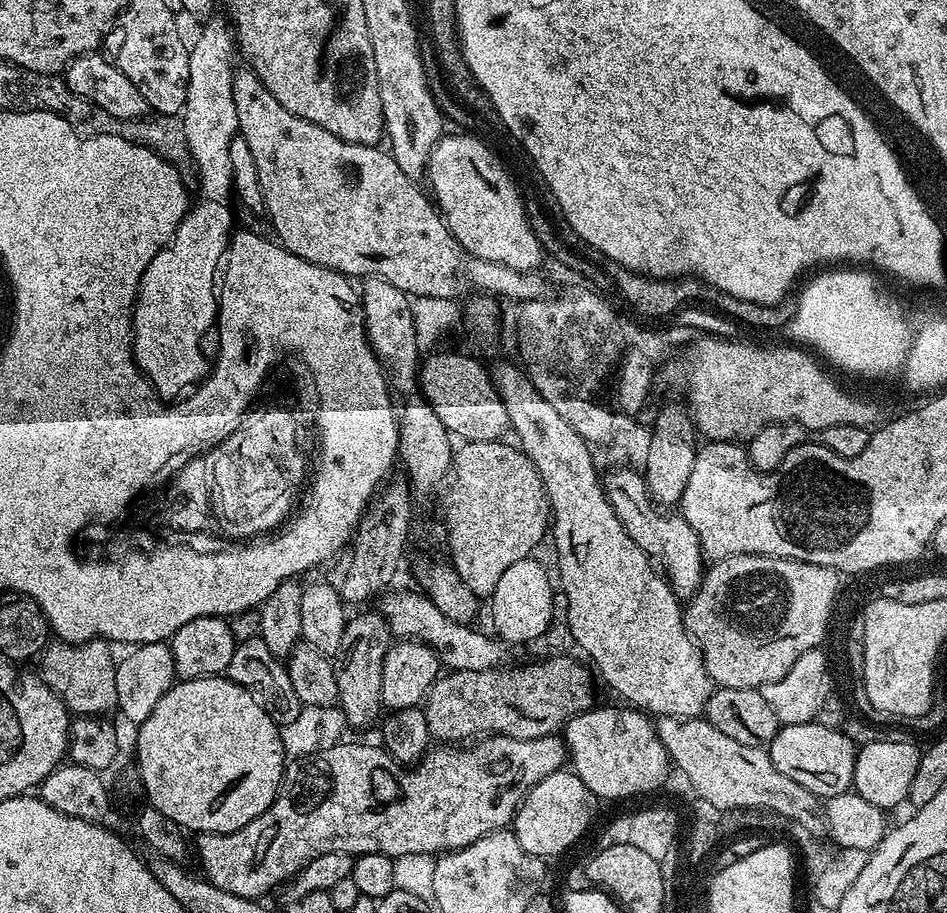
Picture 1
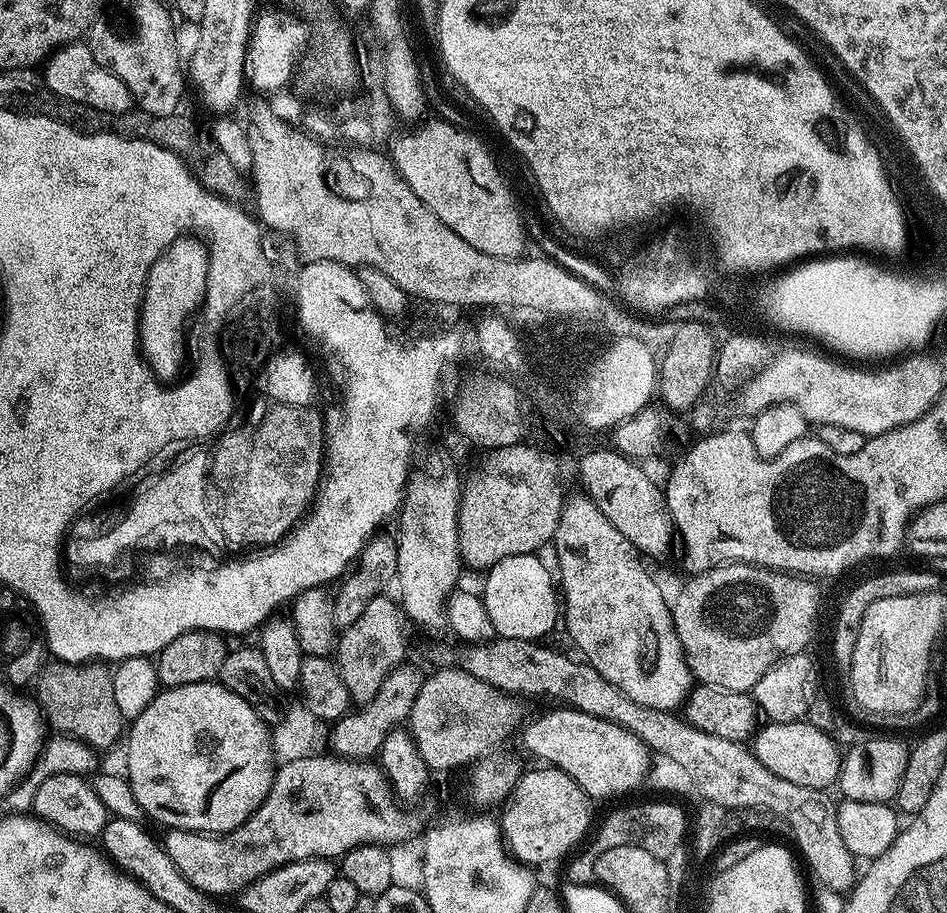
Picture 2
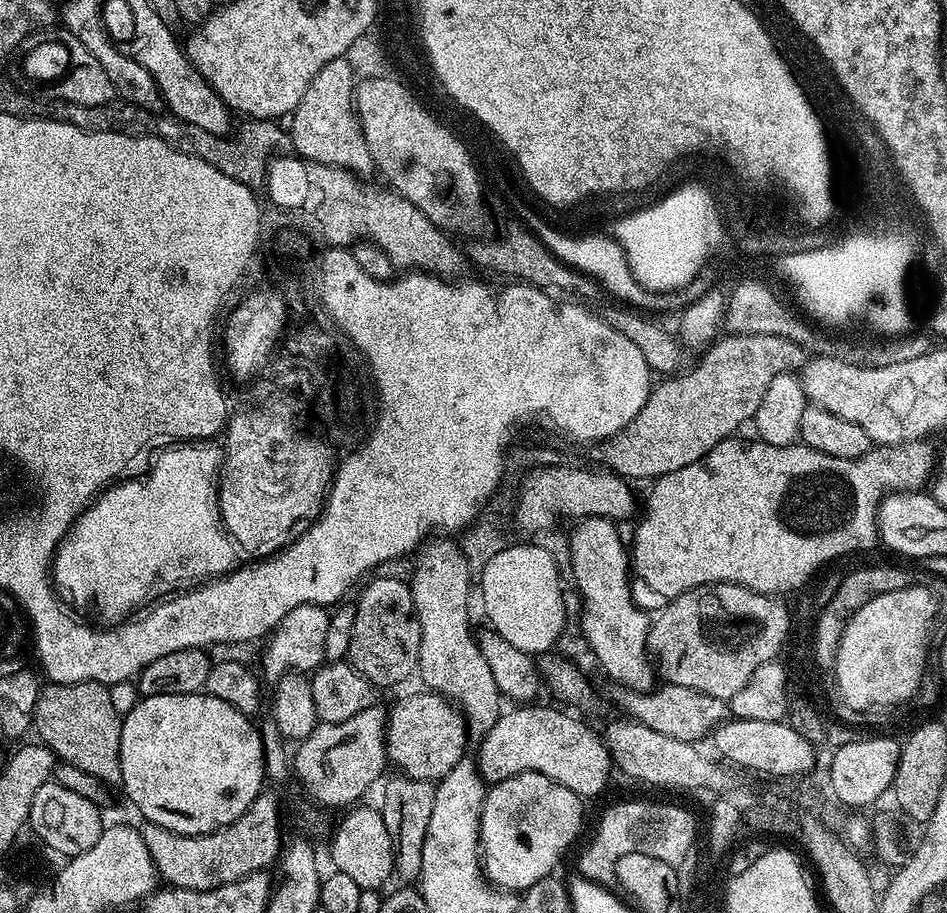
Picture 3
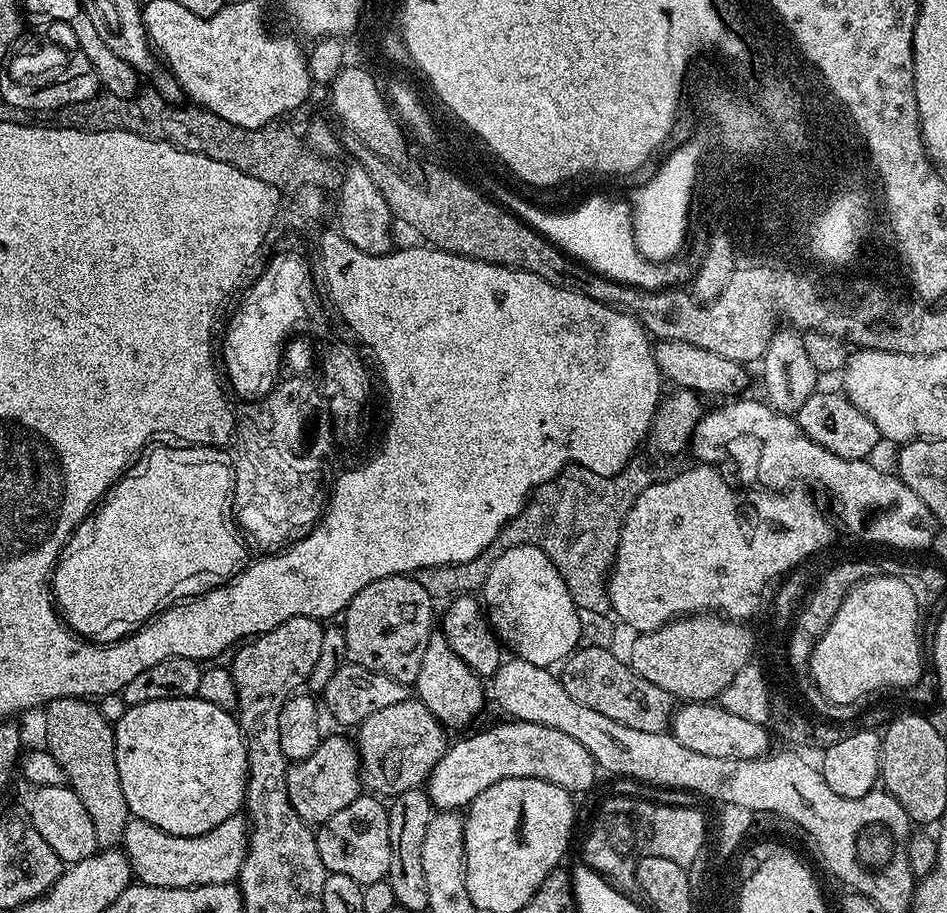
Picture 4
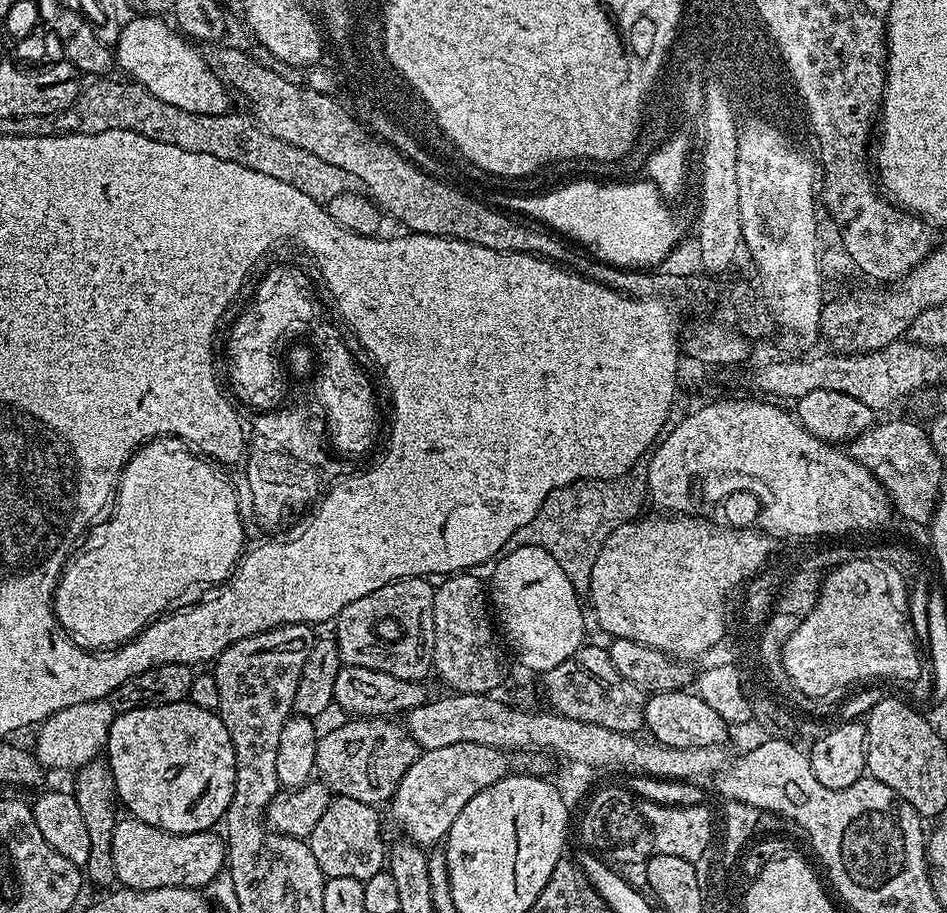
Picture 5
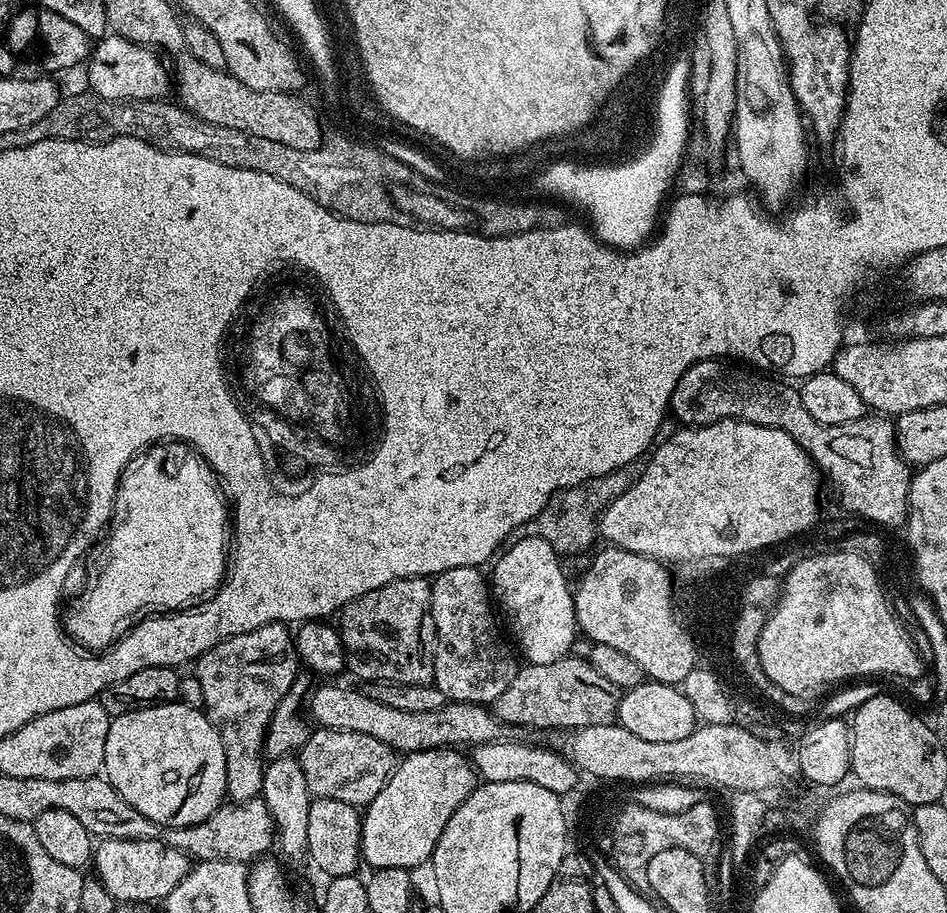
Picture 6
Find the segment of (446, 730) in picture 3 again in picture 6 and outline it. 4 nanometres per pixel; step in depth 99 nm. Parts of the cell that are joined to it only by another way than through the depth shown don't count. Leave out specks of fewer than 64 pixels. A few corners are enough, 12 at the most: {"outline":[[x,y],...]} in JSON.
{"outline":[[317,727],[298,750],[317,800],[366,806],[397,753],[370,734]]}

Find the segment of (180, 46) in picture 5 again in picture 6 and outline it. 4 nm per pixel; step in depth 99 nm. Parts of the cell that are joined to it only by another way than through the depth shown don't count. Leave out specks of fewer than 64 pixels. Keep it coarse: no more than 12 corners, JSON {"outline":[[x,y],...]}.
{"outline":[[95,41],[88,84],[107,100],[158,100],[170,72],[153,49]]}

